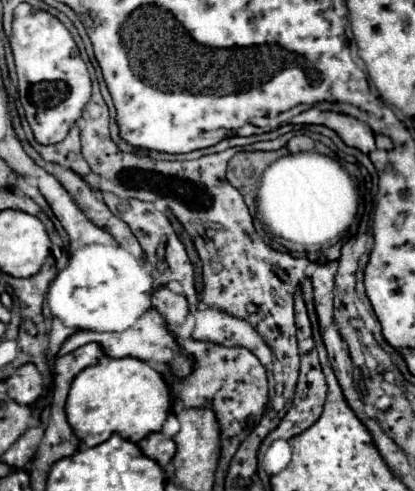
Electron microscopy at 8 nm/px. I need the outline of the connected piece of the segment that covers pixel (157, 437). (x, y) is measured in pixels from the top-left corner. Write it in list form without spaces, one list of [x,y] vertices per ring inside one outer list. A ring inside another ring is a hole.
[[[150,433],[148,437],[144,437],[138,447],[142,449],[142,453],[146,457],[150,457],[152,461],[156,461],[160,467],[166,467],[170,463],[170,459],[176,453],[176,445],[172,439],[166,439],[162,433]]]

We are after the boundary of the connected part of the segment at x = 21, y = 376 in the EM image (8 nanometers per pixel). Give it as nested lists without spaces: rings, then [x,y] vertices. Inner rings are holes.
[[[26,363],[20,369],[16,369],[10,379],[6,379],[6,387],[8,387],[8,395],[16,403],[30,405],[40,397],[44,385],[42,385],[42,375],[38,373],[36,365]]]

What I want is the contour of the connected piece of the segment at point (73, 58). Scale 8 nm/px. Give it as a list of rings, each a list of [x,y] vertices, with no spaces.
[[[20,3],[14,9],[10,45],[16,61],[20,103],[36,141],[42,145],[60,143],[68,135],[76,119],[82,115],[82,109],[92,95],[90,75],[86,63],[80,57],[74,37],[60,23],[60,19],[56,19],[48,11],[30,7],[28,3]]]

